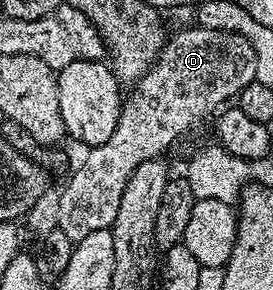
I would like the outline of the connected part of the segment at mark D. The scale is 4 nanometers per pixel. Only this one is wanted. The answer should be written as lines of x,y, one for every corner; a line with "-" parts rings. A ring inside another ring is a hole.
191,24
188,30
179,30
170,35
167,39
166,45
163,46
163,50
159,54
159,59
151,66
150,70
145,72
145,76
140,78
137,85
134,87
135,95
132,98
128,97
123,103
123,112
119,115
119,123
117,128
113,132
113,136
109,136
109,140
105,140
105,144
100,146
90,147
86,151
87,155
83,158
83,163
74,170
73,173
66,179
67,187
63,190
63,195
59,198
59,218
57,218
57,225
62,231
69,236
69,240
74,243
85,240
85,236
91,235
93,232
101,232
102,230
110,230
113,220
117,220
117,208
121,208
121,196
125,192
125,184
129,184
129,180
133,176
133,172
143,162
149,161
151,158
158,158
166,155
166,150
194,124
198,118
203,118
206,114
214,115
216,111
220,109
224,104
234,99
247,85
255,81
255,73
257,72
257,56
255,55
255,49
253,44
249,44
249,40
245,40
245,36
240,34
234,34
233,32
225,32
224,30
214,30
213,28
205,28
198,24

